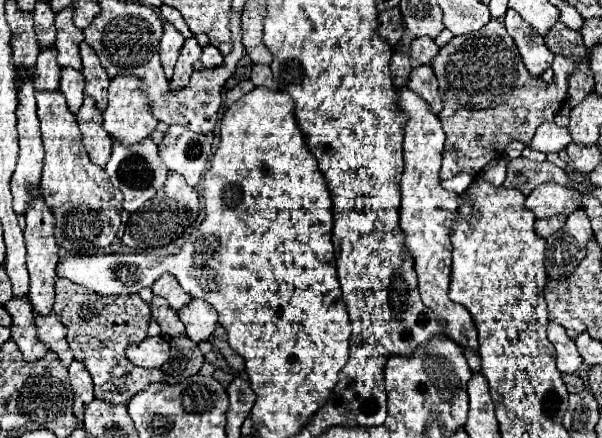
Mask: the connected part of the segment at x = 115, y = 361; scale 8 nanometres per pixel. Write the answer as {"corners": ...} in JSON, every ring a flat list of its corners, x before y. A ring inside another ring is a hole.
{"corners":[[56,278,54,314,66,326,68,346,74,358,88,368,94,380,94,396,98,400,104,400,108,404,128,404,128,400,140,390,164,380,160,368,144,370,126,358,126,348,132,342,142,342,146,338,150,320,150,306,142,302,138,294,98,296,78,284,72,284,70,280]]}

